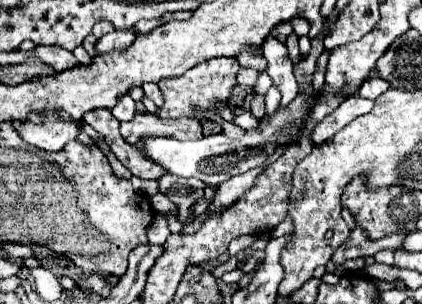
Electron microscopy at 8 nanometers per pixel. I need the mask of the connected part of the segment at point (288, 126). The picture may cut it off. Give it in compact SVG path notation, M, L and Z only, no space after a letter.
M307 82L289 106L285 106L285 108L279 106L273 116L261 118L257 128L247 130L245 140L231 140L225 134L213 134L213 136L205 136L205 138L193 140L193 142L181 142L175 138L147 138L147 140L143 140L145 156L149 160L161 164L169 174L177 174L177 176L185 176L185 178L193 176L193 178L203 180L205 184L217 186L233 176L239 176L257 166L263 166L263 162L267 160L267 156L271 156L275 152L275 148L293 144L295 138L299 138L301 128L305 128L305 120L309 118L309 112L313 110L319 96L321 96L321 90L317 90L313 86L313 82Z

